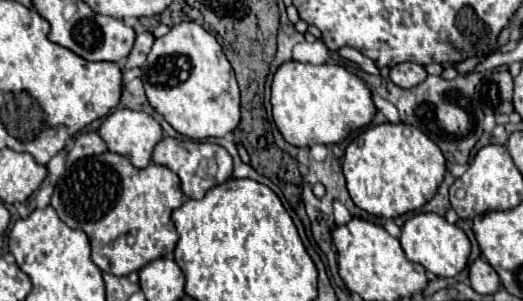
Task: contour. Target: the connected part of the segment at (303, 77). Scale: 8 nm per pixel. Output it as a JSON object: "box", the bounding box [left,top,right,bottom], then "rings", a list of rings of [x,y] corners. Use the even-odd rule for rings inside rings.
{"box":[271,61,377,147],"rings":[[[285,61],[277,67],[271,81],[271,111],[273,121],[287,143],[311,147],[315,143],[339,143],[349,131],[367,125],[377,109],[365,83],[345,67]]]}

